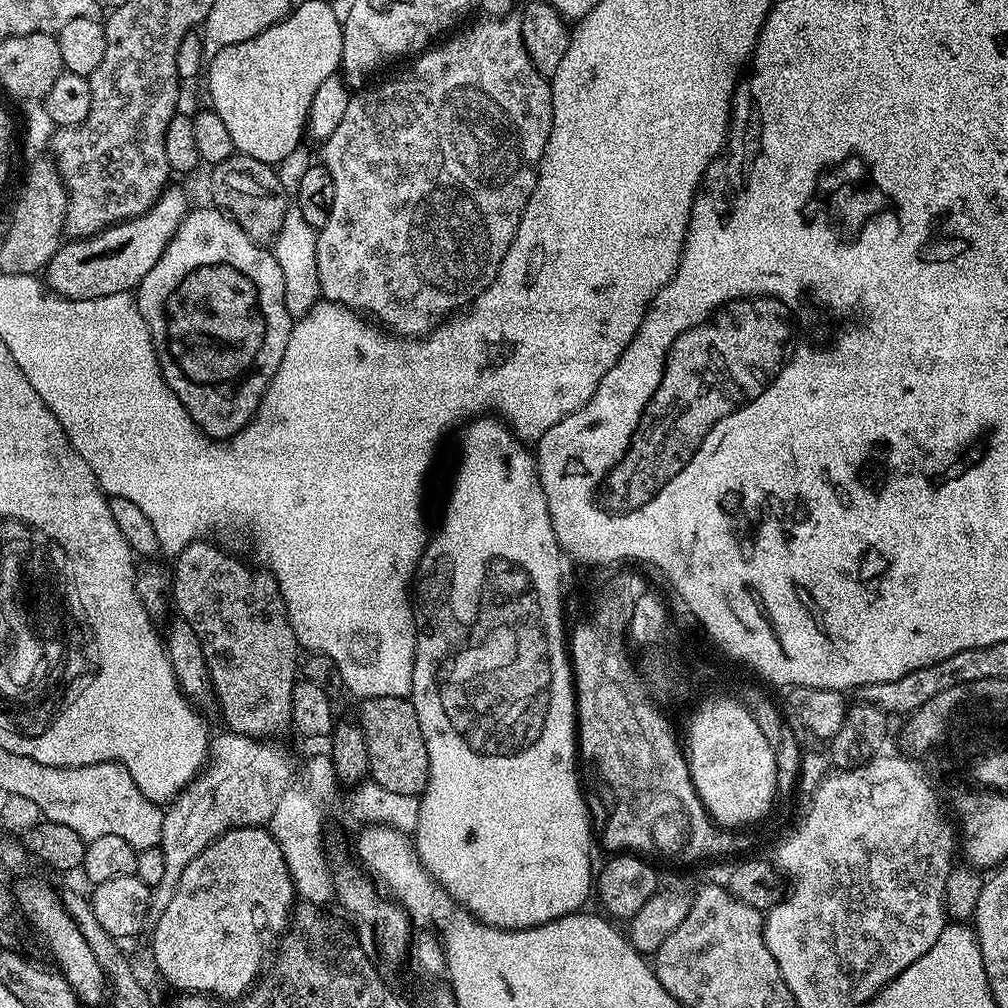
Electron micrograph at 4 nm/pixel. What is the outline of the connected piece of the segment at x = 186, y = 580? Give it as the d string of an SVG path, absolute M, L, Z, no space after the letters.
M208 538L195 540L175 557L176 565L170 568L170 600L180 611L177 612L179 619L185 620L194 629L194 634L198 634L198 642L202 642L206 670L210 674L218 712L228 723L227 731L238 736L272 738L275 732L287 729L292 719L292 691L298 679L302 649L271 572L243 564L238 557L223 552L212 542Z

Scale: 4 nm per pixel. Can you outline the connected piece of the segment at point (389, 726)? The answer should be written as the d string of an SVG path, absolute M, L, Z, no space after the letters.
M374 696L359 701L358 723L368 742L370 780L394 794L419 797L428 784L428 751L408 696Z

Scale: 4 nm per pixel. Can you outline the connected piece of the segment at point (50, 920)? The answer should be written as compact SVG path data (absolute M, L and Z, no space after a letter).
M28 876L14 884L14 904L17 909L24 911L24 916L36 927L37 932L48 943L52 951L52 958L56 962L64 981L72 987L74 994L79 998L81 1005L105 1003L106 993L110 988L110 981L105 976L102 966L98 966L94 954L90 954L90 945L86 938L82 938L82 930L78 926L64 906L63 899L44 880L36 876Z

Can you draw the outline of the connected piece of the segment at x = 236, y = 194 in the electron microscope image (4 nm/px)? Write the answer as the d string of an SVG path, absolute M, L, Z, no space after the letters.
M234 154L226 162L215 165L211 172L211 203L239 222L251 240L275 241L290 210L290 192L282 186L279 171L271 164L258 162L258 158Z

